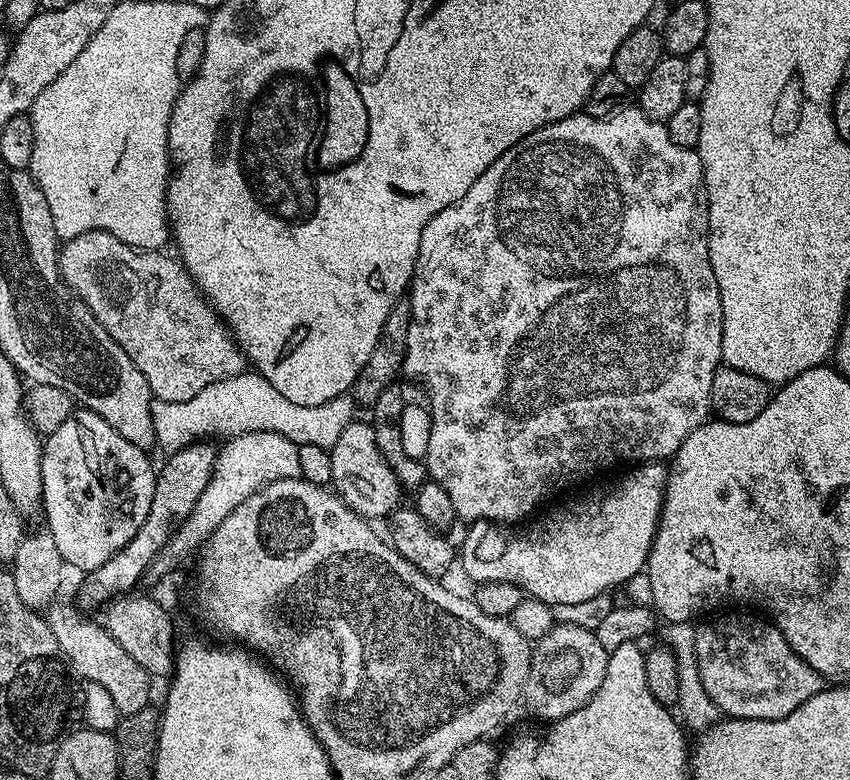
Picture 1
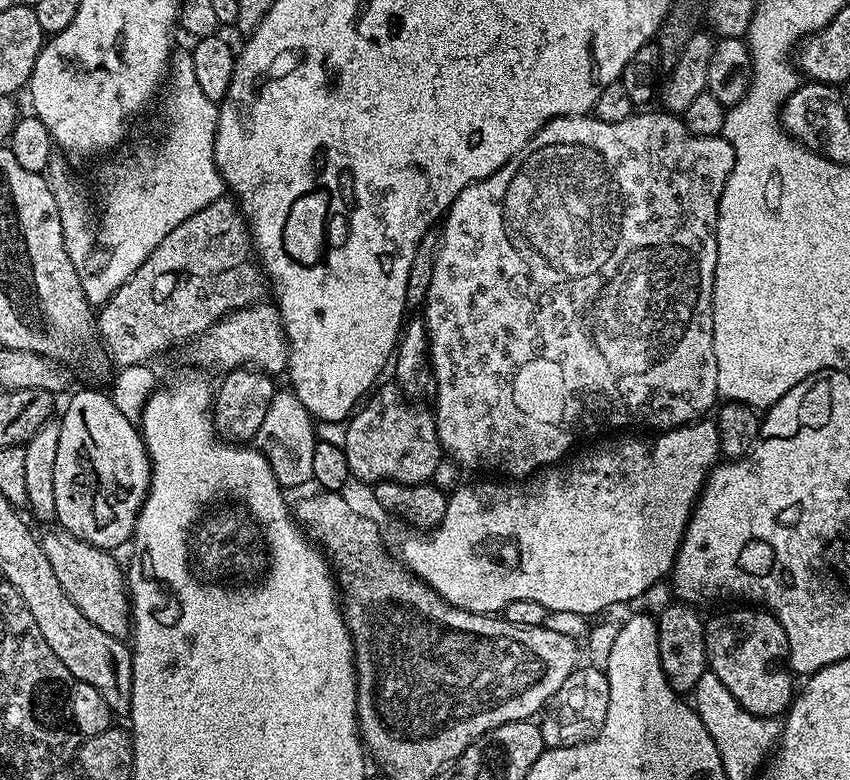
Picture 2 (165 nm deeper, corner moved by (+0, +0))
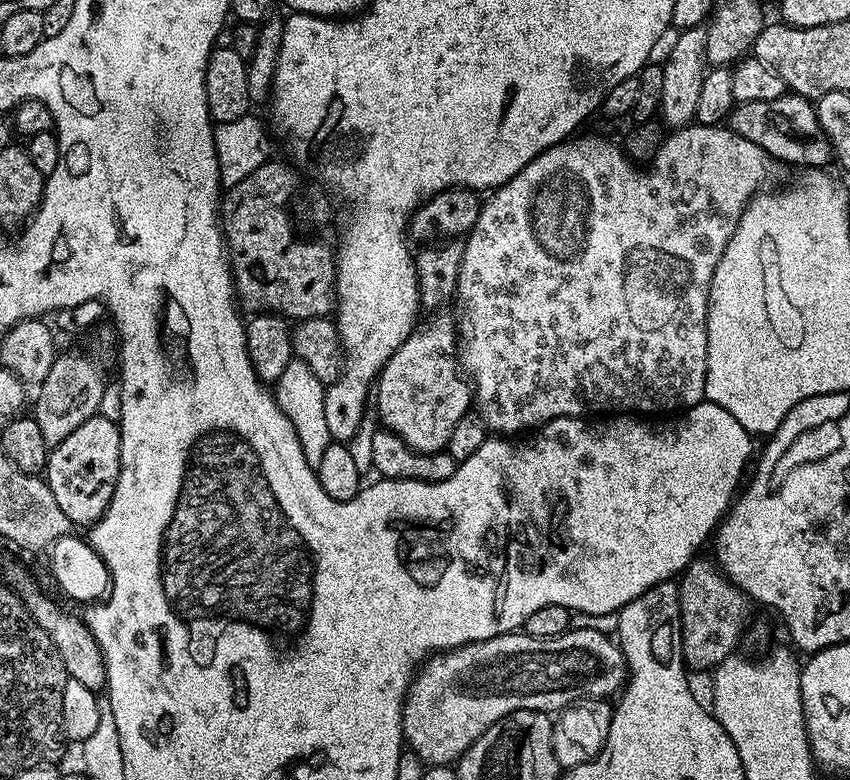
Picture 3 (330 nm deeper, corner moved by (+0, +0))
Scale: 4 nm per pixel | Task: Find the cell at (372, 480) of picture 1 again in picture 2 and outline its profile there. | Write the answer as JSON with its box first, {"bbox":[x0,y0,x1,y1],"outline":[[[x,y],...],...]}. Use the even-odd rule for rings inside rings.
{"bbox":[342,383,442,484],"outline":[[[395,383],[383,384],[363,401],[359,411],[347,421],[346,442],[342,447],[349,473],[355,479],[357,476],[360,480],[371,482],[393,480],[399,484],[429,483],[434,468],[442,458],[436,417],[429,409],[427,412],[424,408],[408,404],[409,397]]]}

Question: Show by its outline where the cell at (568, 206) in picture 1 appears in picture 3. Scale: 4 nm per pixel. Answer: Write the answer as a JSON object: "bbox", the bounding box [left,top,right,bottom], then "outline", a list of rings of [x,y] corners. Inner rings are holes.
{"bbox":[456,123,770,434],"outline":[[[691,123],[687,128],[679,128],[673,131],[663,141],[657,154],[650,163],[652,172],[639,172],[641,170],[629,159],[625,149],[615,144],[612,140],[603,140],[600,136],[584,136],[581,140],[568,138],[562,144],[555,144],[553,148],[547,148],[542,154],[538,154],[527,166],[514,178],[510,178],[505,184],[500,185],[491,193],[489,200],[485,199],[480,205],[480,213],[476,223],[472,225],[472,231],[467,233],[460,267],[460,282],[456,285],[456,296],[460,300],[460,308],[464,313],[458,316],[458,359],[463,371],[470,377],[470,383],[474,389],[474,408],[488,430],[496,434],[512,434],[508,432],[524,432],[527,428],[539,429],[549,424],[554,418],[563,416],[591,417],[593,414],[648,414],[644,412],[672,412],[687,410],[701,403],[705,399],[704,387],[706,386],[706,374],[708,373],[708,295],[710,294],[710,282],[716,277],[718,262],[724,259],[724,251],[742,218],[744,211],[748,209],[748,203],[752,197],[761,191],[760,183],[768,176],[768,164],[770,157],[767,152],[750,142],[744,136],[732,131],[727,126],[713,126],[710,124]]]}

